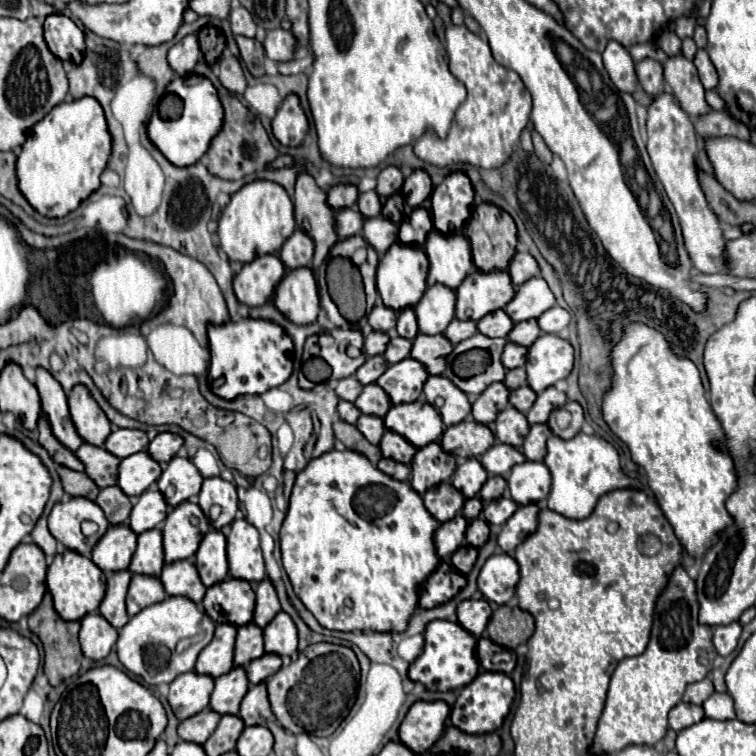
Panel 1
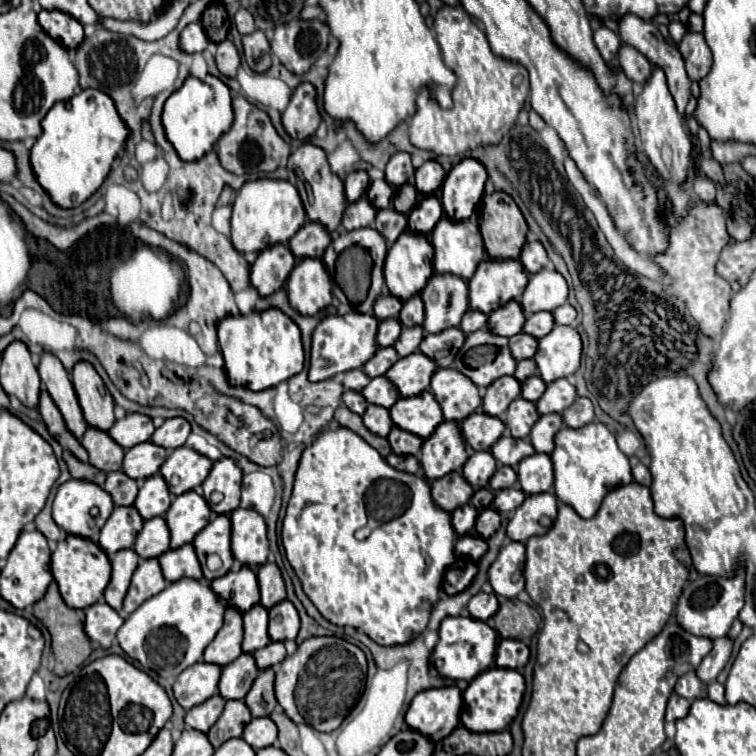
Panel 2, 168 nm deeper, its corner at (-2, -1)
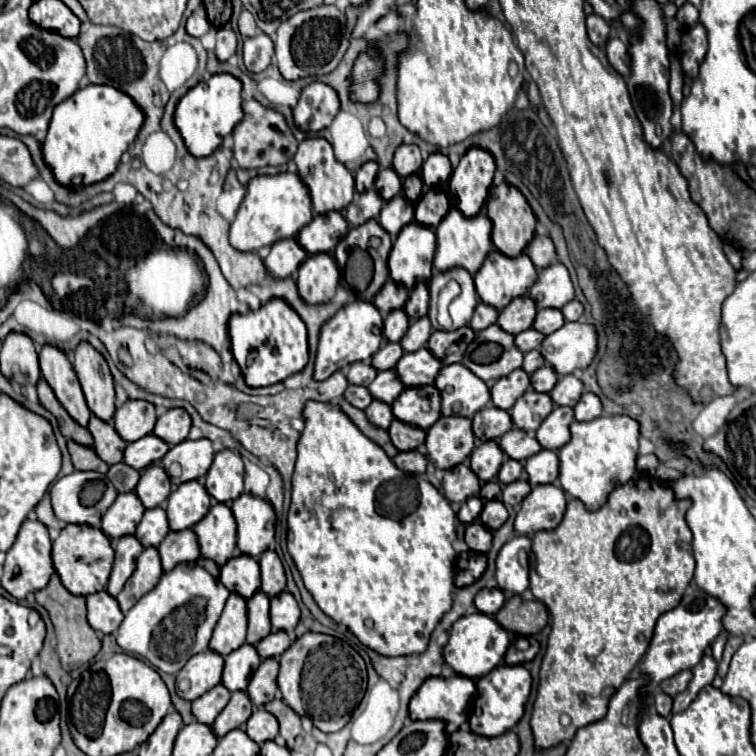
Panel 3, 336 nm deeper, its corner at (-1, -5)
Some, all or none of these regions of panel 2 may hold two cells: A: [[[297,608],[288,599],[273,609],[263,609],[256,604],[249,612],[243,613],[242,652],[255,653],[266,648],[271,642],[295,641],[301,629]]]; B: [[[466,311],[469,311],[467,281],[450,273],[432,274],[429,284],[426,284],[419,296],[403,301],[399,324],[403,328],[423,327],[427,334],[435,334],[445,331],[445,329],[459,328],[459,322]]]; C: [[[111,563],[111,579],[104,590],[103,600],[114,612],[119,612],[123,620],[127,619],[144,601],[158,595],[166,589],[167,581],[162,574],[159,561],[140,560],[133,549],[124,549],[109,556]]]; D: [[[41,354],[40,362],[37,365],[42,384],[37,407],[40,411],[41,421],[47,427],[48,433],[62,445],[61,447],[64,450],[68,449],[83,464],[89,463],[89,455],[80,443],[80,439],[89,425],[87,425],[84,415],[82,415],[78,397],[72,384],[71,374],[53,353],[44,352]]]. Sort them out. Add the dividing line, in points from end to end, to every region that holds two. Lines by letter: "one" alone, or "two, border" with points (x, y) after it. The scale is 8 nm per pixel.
A: two, border (269, 610), (267, 633), (271, 641)
B: two, border (419, 295), (424, 312), (421, 326)
C: two, border (140, 560), (131, 574), (120, 612)
D: two, border (42, 387), (59, 410), (65, 426), (79, 440)

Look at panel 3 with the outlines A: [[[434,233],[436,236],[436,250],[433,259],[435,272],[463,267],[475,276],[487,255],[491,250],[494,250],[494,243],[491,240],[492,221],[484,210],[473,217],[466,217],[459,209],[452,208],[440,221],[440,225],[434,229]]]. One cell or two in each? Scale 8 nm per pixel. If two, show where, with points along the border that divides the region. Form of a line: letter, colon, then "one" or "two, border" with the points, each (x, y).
A: one

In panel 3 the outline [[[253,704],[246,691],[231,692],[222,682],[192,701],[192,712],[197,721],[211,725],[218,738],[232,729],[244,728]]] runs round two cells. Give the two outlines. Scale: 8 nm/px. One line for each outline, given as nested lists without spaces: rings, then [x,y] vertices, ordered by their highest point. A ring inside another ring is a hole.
[[[223,682],[214,685],[213,689],[209,689],[201,697],[192,701],[192,712],[195,719],[205,725],[212,725],[217,715],[229,703],[230,698],[231,691],[223,685]]]
[[[232,691],[229,703],[211,725],[217,738],[223,737],[232,729],[244,728],[251,717],[253,704],[246,691]]]

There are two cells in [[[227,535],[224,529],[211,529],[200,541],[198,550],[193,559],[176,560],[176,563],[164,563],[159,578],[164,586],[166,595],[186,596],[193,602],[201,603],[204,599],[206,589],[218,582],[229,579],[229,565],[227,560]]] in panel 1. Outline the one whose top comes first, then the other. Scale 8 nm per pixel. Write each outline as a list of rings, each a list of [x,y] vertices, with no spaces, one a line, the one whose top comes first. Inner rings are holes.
[[[211,527],[200,541],[196,555],[193,556],[193,564],[196,565],[206,589],[229,579],[226,538],[224,529],[216,530]]]
[[[191,559],[176,560],[176,563],[171,564],[164,563],[159,578],[166,595],[186,596],[199,604],[204,599],[206,587]]]

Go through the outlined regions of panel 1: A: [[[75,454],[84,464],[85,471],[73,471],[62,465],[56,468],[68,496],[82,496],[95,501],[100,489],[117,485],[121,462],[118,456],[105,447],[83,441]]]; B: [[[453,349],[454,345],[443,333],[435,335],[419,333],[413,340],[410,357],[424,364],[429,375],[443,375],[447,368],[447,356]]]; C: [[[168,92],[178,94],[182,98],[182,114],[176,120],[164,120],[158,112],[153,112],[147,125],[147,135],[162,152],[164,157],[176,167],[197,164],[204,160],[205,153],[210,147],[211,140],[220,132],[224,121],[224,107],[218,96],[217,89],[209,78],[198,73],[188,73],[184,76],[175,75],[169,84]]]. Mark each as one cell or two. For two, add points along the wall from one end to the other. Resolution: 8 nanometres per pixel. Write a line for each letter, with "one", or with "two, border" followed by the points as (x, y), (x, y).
A: two, border (85, 470), (85, 473), (101, 488)
B: one
C: one

